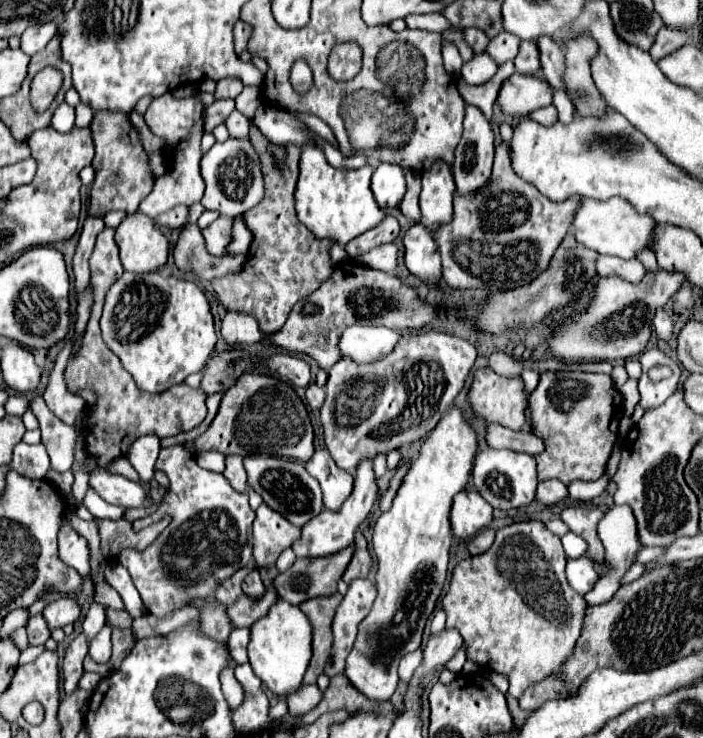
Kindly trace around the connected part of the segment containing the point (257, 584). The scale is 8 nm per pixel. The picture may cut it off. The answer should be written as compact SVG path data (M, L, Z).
M252 569L250 575L244 579L242 591L250 597L262 597L264 595L264 585L262 585L262 579L258 575L258 569Z

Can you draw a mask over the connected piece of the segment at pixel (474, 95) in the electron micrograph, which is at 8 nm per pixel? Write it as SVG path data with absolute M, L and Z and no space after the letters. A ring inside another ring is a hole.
M508 61L508 63L502 63L498 73L490 79L488 85L480 85L480 87L472 87L472 85L466 85L464 81L458 81L458 91L462 93L462 99L466 101L466 105L474 105L478 107L486 119L492 117L492 109L494 109L494 103L498 99L498 93L500 93L500 87L502 83L514 73L514 63Z

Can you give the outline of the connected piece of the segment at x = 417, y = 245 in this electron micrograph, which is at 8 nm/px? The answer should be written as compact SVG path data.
M420 223L412 225L404 235L404 261L412 275L422 279L426 285L438 285L442 279L442 263L438 243L432 233Z

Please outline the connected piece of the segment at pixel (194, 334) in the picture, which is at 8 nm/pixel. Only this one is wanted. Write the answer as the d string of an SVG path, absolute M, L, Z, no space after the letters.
M124 271L106 293L100 319L102 339L134 377L136 385L150 393L162 393L182 383L190 373L204 369L214 343L214 317L204 291L174 275Z

